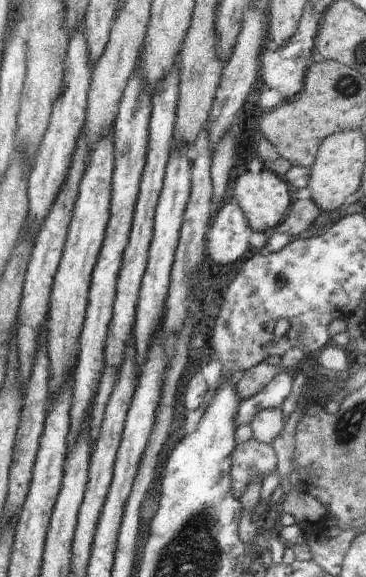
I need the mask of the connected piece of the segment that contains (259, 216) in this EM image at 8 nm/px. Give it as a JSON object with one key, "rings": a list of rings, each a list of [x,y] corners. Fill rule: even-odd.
{"rings":[[[267,169],[261,170],[260,173],[253,173],[250,170],[243,173],[236,178],[231,193],[233,193],[233,201],[243,210],[251,229],[267,235],[283,221],[291,205],[291,191],[287,181]]]}

